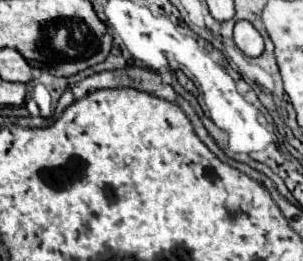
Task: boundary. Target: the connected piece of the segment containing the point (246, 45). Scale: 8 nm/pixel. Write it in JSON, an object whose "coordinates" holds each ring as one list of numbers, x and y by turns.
{"coordinates":[[239,21,239,23,235,25,233,37,235,37,235,45,237,45,247,57,259,57,259,55,265,51,263,37,259,35,259,31,257,31,249,21]]}

